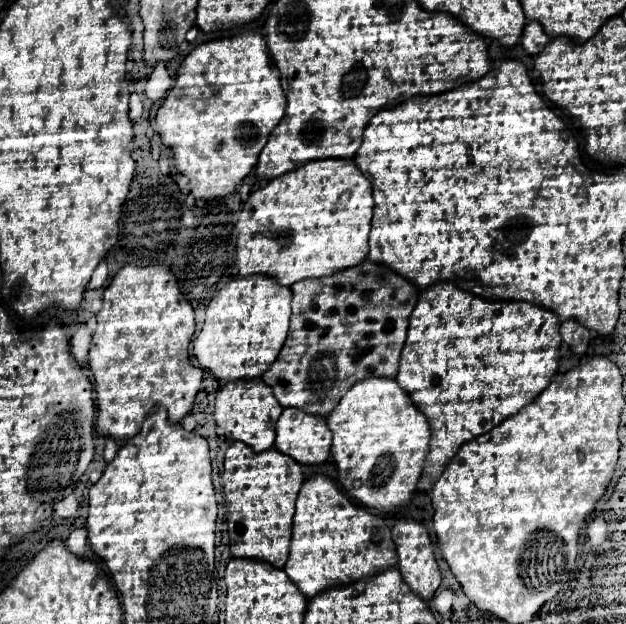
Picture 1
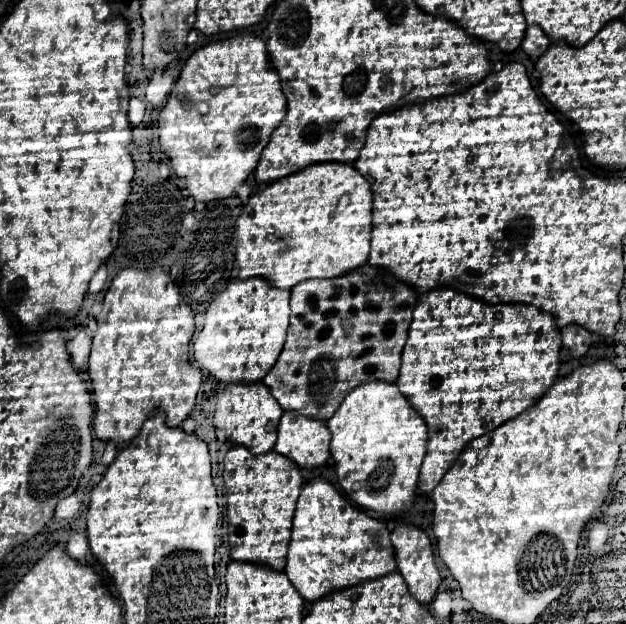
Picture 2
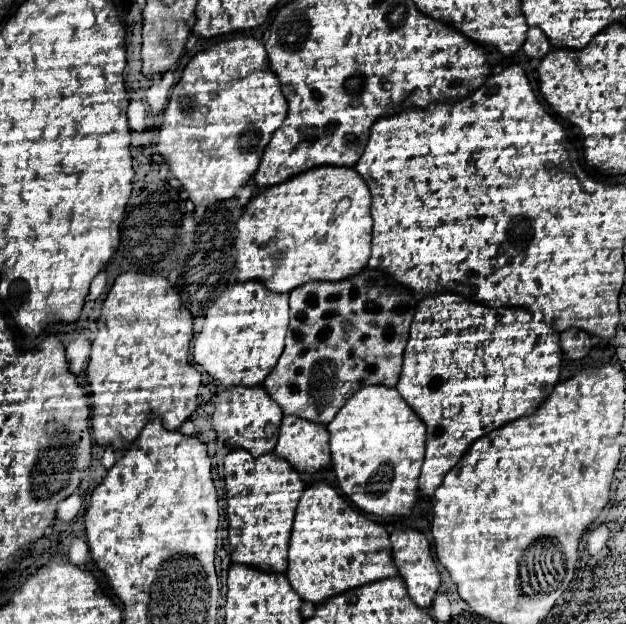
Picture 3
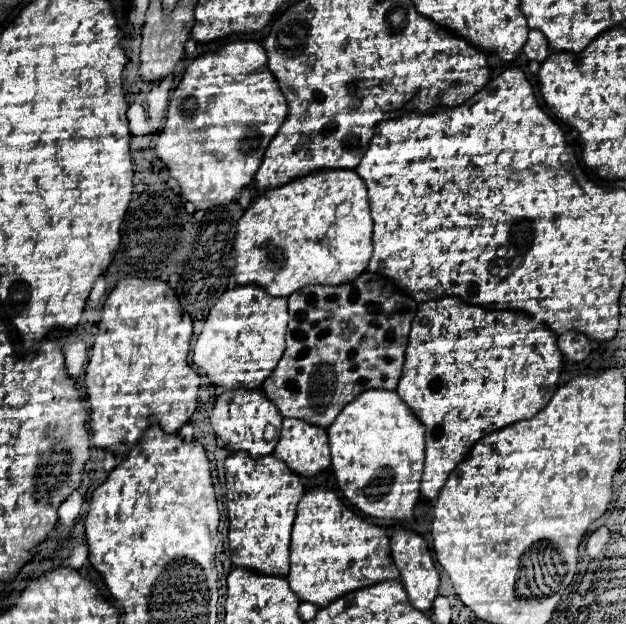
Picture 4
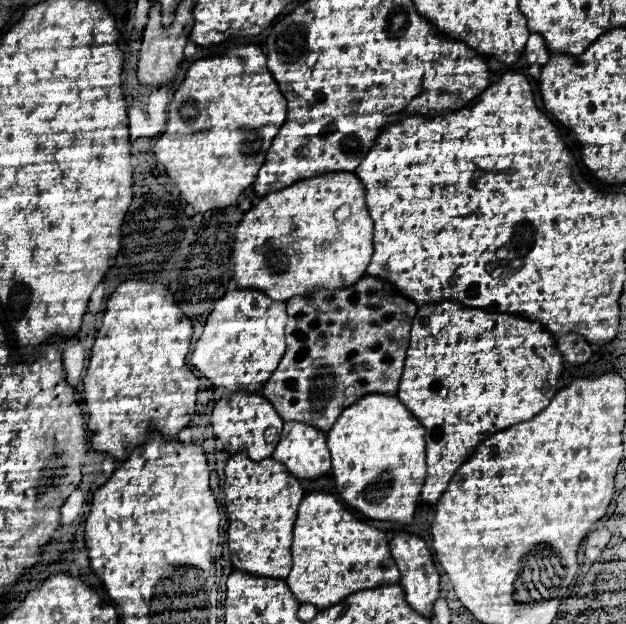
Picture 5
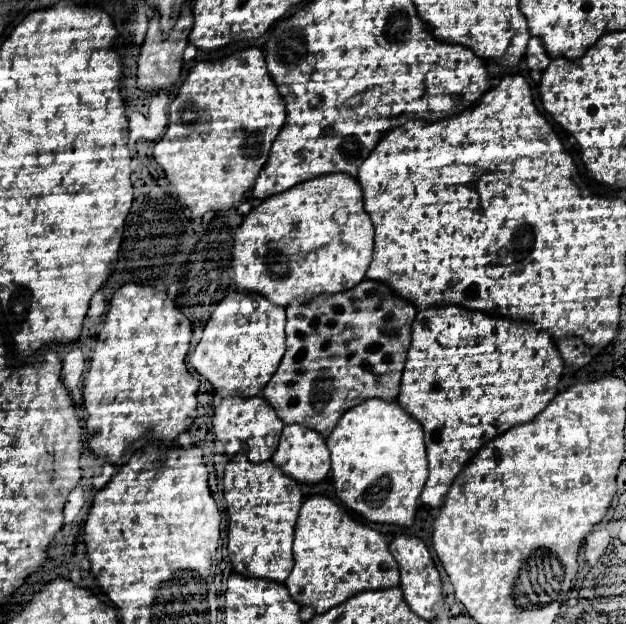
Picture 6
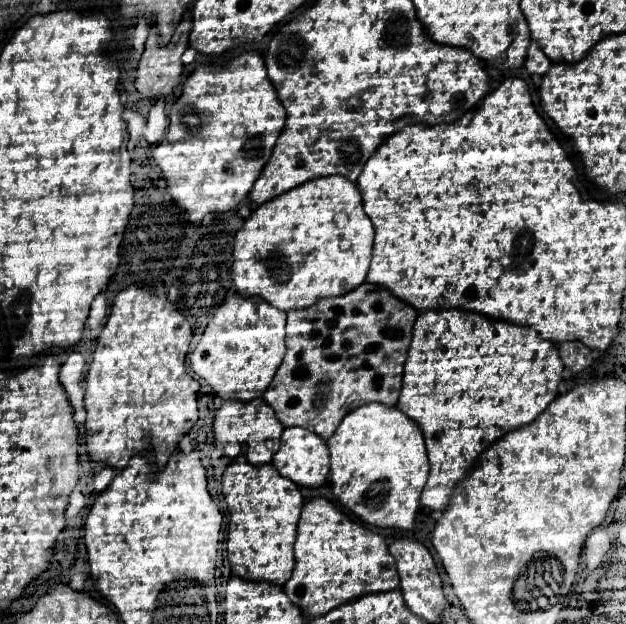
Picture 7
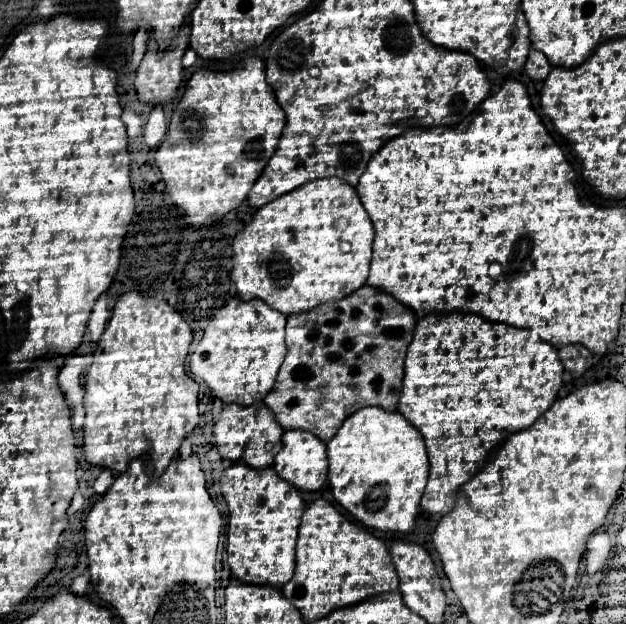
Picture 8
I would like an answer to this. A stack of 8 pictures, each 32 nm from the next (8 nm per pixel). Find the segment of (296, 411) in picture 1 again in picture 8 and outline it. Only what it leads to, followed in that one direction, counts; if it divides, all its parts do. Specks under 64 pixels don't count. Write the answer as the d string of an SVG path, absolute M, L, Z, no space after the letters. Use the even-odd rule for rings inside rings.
M286 430L274 470L298 490L320 490L328 480L326 444L312 432Z

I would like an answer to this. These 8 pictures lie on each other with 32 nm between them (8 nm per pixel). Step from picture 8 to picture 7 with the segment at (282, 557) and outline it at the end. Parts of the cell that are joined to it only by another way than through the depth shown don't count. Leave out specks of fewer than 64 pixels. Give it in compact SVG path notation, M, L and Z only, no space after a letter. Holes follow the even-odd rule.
M236 456L222 476L222 494L228 504L228 558L232 574L246 580L268 580L284 586L294 568L294 538L302 510L300 488L280 476L272 464L254 466L244 456Z

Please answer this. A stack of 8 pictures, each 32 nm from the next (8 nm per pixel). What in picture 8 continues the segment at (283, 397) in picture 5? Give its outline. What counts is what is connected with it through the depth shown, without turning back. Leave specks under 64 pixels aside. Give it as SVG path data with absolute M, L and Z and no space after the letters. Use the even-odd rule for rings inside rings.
M368 284L342 300L324 302L308 312L290 314L286 324L288 352L278 370L274 388L264 398L264 404L268 404L284 430L308 430L314 432L314 436L318 436L322 442L328 442L336 434L336 428L344 422L344 416L350 416L356 412L356 408L380 404L382 408L396 410L402 390L406 350L412 342L414 326L416 312L412 312L412 308L398 302L392 294Z

